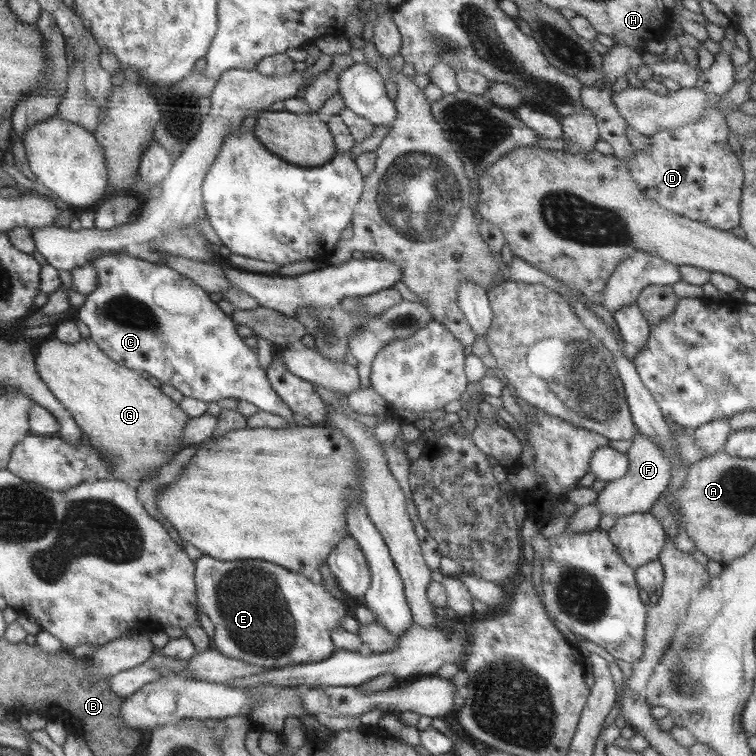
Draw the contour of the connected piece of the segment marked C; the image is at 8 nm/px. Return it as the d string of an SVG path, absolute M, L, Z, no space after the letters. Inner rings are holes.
M107 253L98 256L98 258L93 258L90 264L95 272L97 272L97 285L95 285L93 292L90 292L86 296L85 302L77 307L77 318L88 326L90 339L97 344L105 356L108 356L113 362L117 362L117 364L130 368L138 373L145 372L145 374L148 374L151 380L157 384L163 383L172 386L175 390L179 390L184 397L195 398L195 400L202 400L203 402L215 402L219 400L219 398L229 397L244 400L245 402L249 402L249 404L254 404L258 409L271 412L271 414L275 414L275 416L287 420L289 426L299 424L298 419L291 412L287 403L284 403L270 387L265 372L261 370L261 364L259 364L256 352L244 344L243 338L238 336L236 332L235 322L217 306L216 302L210 300L209 293L199 288L192 280L189 280L189 278L179 274L175 270L171 270L171 268L167 266L132 258L132 256L126 254Z

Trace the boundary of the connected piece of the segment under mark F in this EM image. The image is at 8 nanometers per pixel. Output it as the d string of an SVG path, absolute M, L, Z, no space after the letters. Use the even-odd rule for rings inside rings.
M637 432L632 436L632 439L629 449L626 450L626 458L628 459L626 474L621 478L607 482L605 487L597 493L597 500L593 503L601 511L602 516L612 514L619 518L628 514L649 511L661 492L667 490L668 481L672 474L670 460L664 456L661 449L657 449L655 443L649 441L649 437Z

